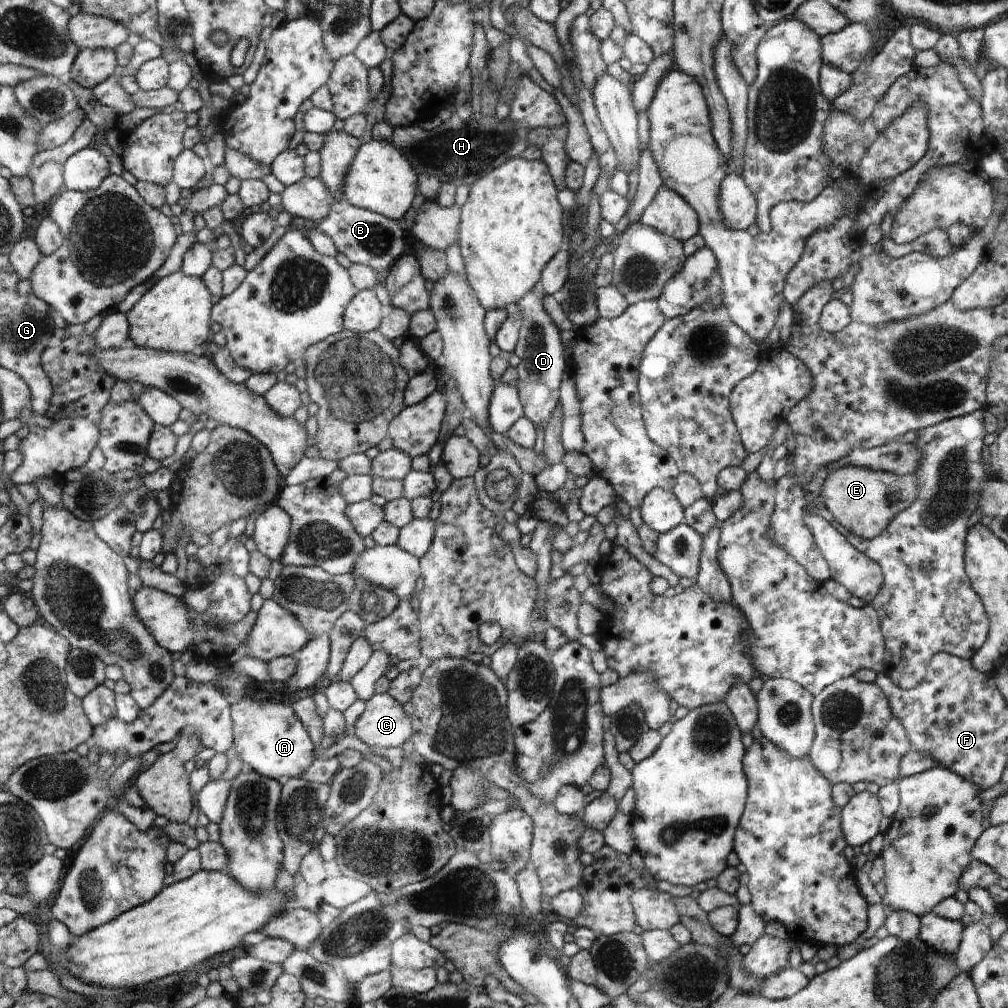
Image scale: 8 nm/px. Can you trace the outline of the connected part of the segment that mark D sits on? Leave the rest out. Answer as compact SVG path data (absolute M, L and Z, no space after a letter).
M537 290L529 293L518 305L523 312L523 319L514 353L521 358L516 368L519 379L515 387L523 406L523 416L531 420L535 428L538 426L544 429L551 422L558 407L558 388L566 362L560 332L544 310L543 297L542 290Z

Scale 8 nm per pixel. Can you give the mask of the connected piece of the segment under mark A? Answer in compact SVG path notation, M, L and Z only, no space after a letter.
M246 698L231 705L234 750L246 769L271 779L301 777L312 764L314 741L291 705Z

